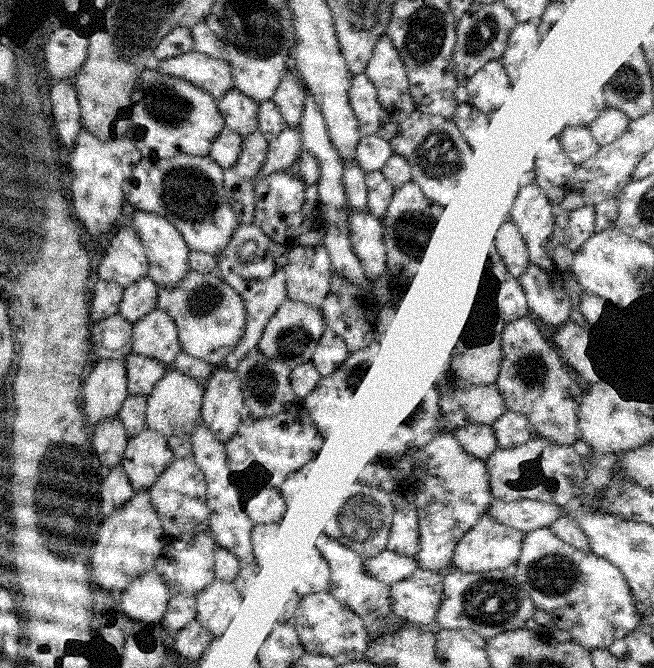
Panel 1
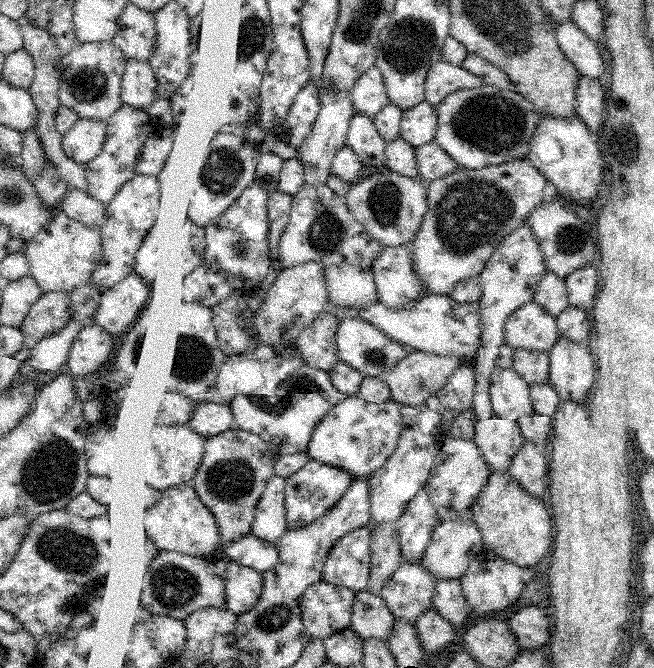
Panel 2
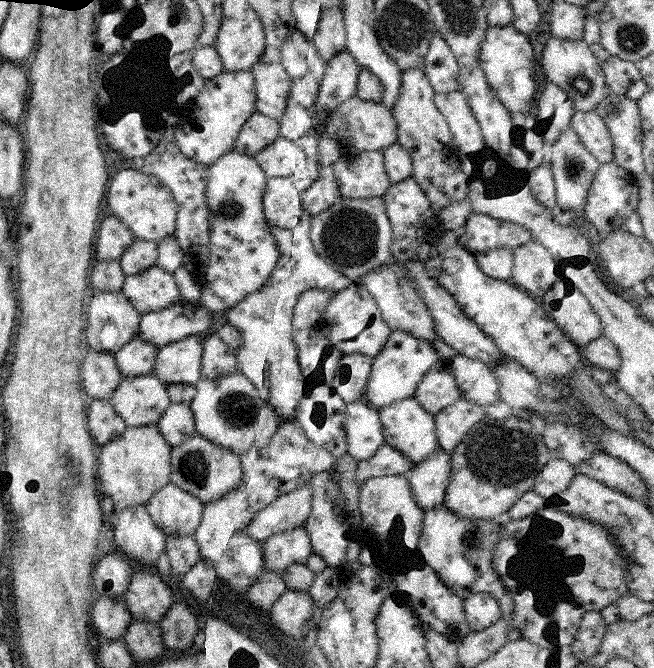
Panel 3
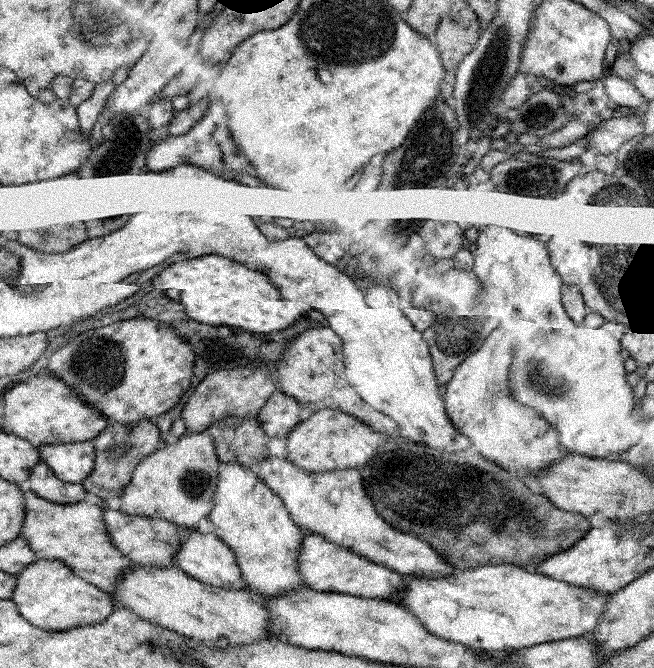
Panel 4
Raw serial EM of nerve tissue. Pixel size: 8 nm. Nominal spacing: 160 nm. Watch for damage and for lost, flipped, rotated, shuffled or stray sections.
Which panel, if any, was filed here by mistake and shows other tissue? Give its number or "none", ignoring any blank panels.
4

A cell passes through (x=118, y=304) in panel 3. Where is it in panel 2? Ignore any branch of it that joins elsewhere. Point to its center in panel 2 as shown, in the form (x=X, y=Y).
(x=571, y=371)

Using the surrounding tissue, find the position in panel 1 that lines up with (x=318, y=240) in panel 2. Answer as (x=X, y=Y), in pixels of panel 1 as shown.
(x=336, y=222)

